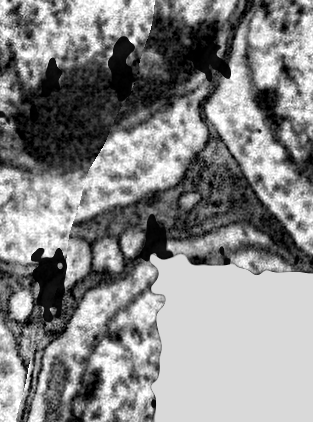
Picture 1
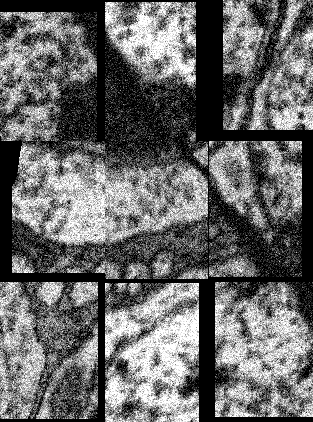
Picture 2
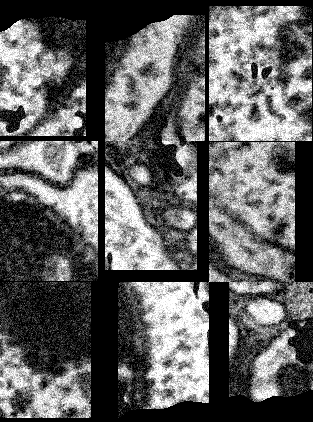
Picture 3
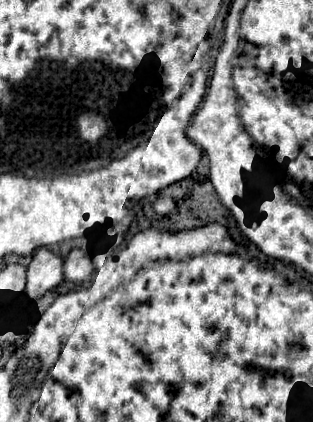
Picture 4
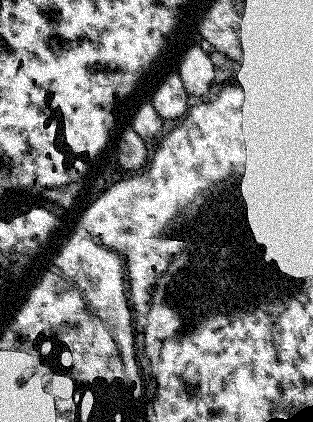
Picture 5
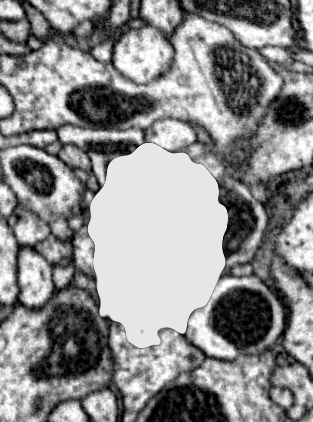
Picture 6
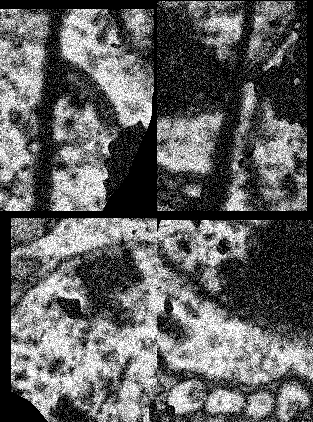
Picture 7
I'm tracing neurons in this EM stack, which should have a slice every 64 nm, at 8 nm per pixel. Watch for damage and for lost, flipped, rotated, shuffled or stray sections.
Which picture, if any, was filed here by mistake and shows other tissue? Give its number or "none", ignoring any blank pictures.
6

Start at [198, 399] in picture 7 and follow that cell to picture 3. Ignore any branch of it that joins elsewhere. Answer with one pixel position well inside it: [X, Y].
[267, 312]

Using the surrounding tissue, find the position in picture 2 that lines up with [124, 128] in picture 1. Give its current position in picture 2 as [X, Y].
[161, 160]

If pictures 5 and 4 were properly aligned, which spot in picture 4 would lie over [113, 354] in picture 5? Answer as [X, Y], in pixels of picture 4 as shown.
[242, 56]

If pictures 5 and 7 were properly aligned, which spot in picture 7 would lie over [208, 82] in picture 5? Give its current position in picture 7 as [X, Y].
[182, 386]

